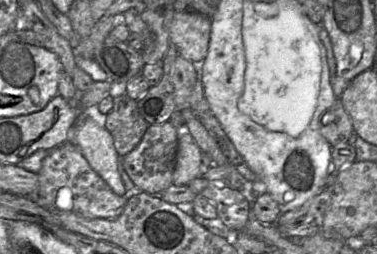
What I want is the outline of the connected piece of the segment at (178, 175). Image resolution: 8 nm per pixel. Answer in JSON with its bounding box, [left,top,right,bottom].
[173,130,202,186]

